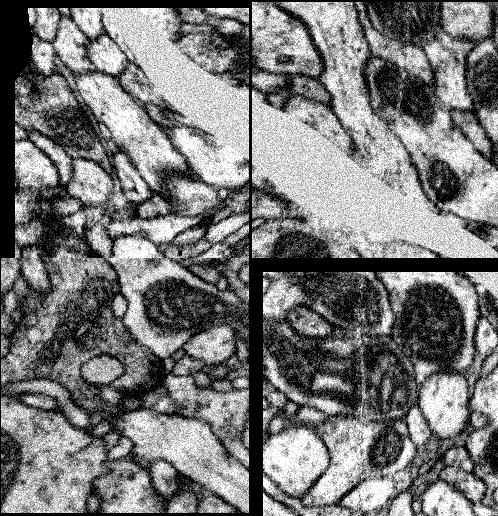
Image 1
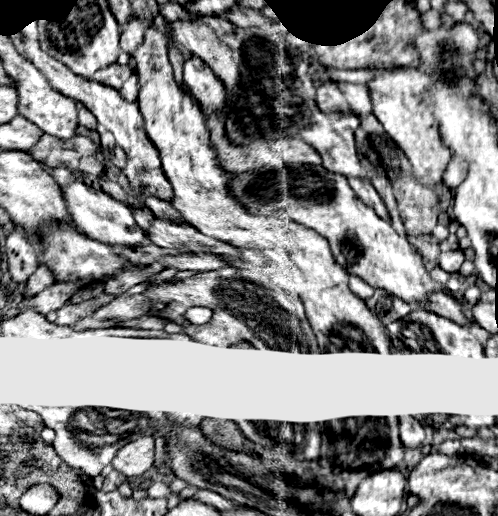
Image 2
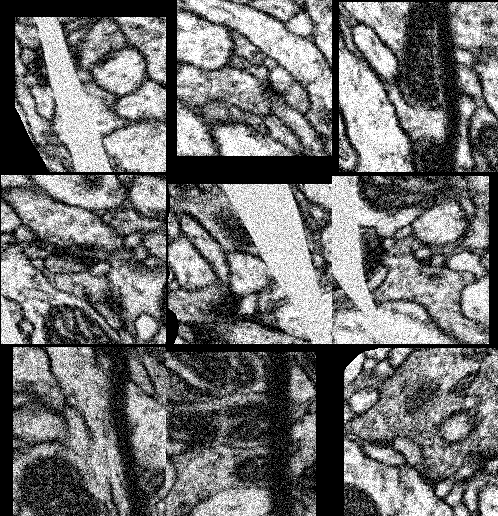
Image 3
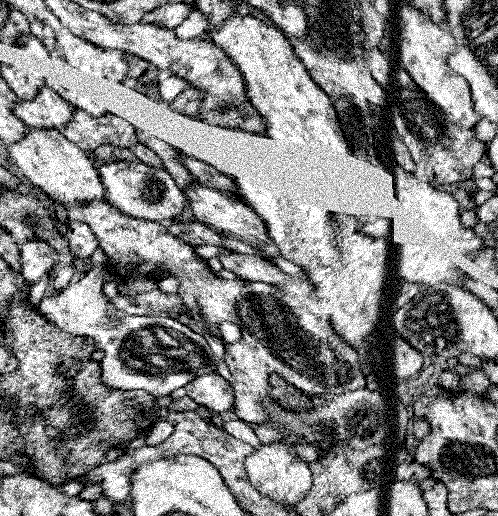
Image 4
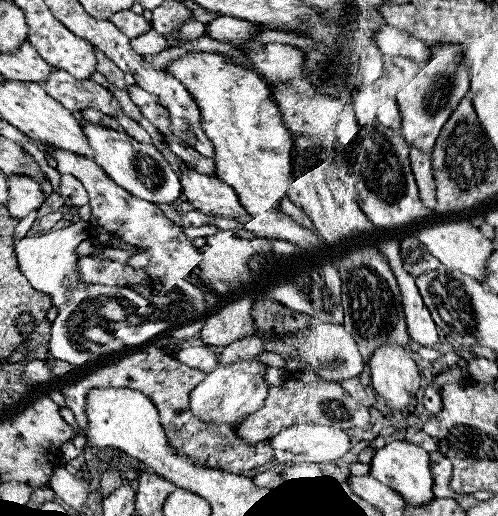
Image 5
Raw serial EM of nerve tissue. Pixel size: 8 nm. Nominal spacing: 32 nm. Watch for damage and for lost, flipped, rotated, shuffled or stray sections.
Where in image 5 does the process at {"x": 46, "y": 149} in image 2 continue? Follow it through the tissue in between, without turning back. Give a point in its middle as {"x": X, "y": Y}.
{"x": 71, "y": 93}

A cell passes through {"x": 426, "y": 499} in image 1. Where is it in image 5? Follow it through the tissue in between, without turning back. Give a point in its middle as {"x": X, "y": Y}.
{"x": 406, "y": 470}

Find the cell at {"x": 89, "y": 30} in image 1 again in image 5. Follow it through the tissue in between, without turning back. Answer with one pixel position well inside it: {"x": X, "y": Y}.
{"x": 7, "y": 26}

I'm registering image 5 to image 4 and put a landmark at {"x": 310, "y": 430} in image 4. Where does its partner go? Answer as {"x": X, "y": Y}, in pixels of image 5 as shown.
{"x": 283, "y": 350}

